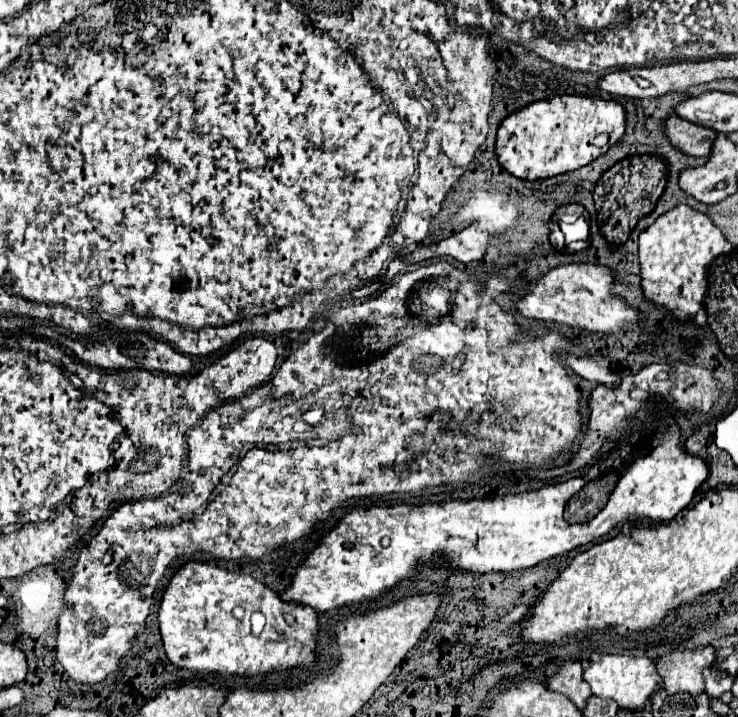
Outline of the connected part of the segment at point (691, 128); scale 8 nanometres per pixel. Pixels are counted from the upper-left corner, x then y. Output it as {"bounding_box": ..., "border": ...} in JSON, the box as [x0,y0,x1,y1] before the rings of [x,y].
{"bounding_box":[667,116,717,156],"border":[[[675,116],[667,120],[667,136],[673,146],[677,146],[689,156],[709,156],[711,146],[717,138],[715,130],[695,126],[693,122],[683,122],[683,118]]]}

